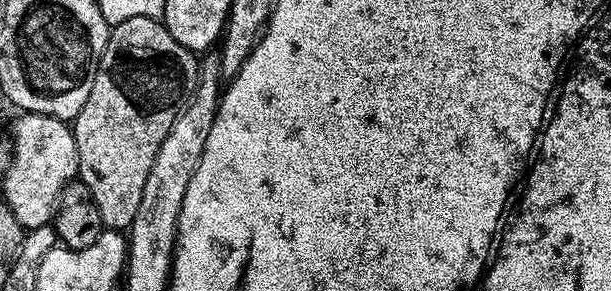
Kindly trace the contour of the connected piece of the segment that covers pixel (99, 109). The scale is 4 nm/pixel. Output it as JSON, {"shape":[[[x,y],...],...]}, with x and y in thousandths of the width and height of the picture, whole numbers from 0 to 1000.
{"shape":[[[208,58],[208,72],[183,82],[149,320],[142,320],[136,375],[116,423],[126,502],[129,615],[149,649],[149,677],[155,677],[155,704],[162,704],[167,784],[205,801],[221,759],[227,691],[234,691],[241,595],[247,595],[247,567],[254,567],[254,526],[260,526],[260,498],[267,498],[273,457],[280,457],[280,430],[286,430],[313,316],[322,299],[324,241],[324,192],[293,155],[264,65]]]}

